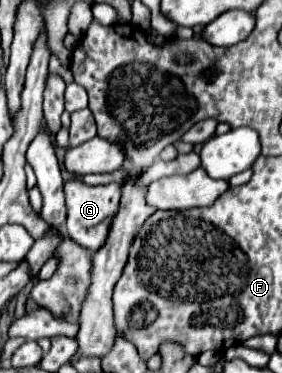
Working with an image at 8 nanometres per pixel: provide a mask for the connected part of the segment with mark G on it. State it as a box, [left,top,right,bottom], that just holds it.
[64,179,120,251]

